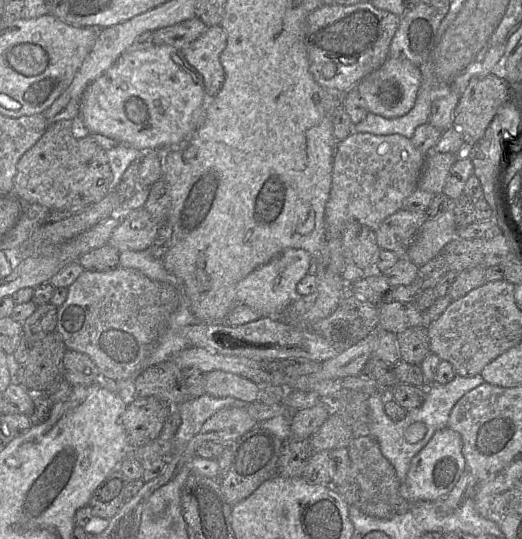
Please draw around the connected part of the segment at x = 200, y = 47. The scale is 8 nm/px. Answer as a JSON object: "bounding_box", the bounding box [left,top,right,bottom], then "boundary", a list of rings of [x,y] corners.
{"bounding_box":[182,25,226,98],"boundary":[[[214,25],[182,49],[188,63],[200,74],[208,98],[220,90],[225,80],[220,55],[226,44],[226,31],[220,25]]]}

